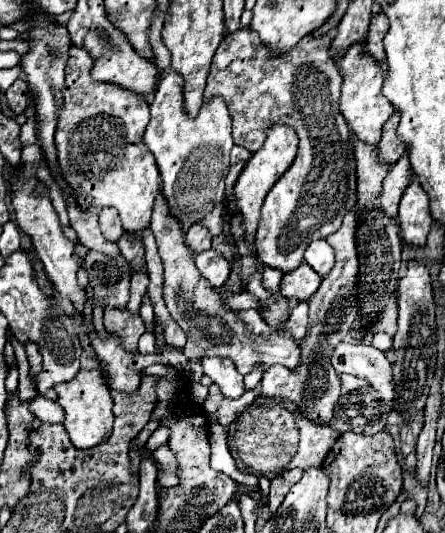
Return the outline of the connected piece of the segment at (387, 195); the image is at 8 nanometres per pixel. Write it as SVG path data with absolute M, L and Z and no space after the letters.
M408 152L398 160L398 164L394 164L394 168L390 170L390 174L384 180L384 190L382 190L382 198L380 198L380 208L386 210L386 214L396 216L398 214L398 204L400 198L404 194L404 190L410 184L412 178L412 168L410 168L410 160L408 160Z

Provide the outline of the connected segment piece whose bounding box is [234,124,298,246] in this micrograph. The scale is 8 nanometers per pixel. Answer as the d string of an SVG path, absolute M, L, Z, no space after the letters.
M274 124L266 130L266 142L262 144L262 148L258 152L252 154L252 158L246 162L244 172L240 174L236 186L234 186L234 200L238 206L238 212L244 216L244 228L246 228L246 242L252 246L254 244L254 234L256 234L256 220L260 220L260 206L262 200L266 198L266 192L270 192L270 188L278 182L278 178L286 172L286 168L290 168L290 164L294 162L298 150L298 136L294 132L292 126L284 126L284 124Z

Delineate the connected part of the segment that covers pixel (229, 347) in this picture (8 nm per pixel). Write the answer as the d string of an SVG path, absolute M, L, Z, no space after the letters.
M162 192L158 194L158 200L154 204L154 214L150 228L156 236L158 252L164 262L164 302L170 310L172 318L180 324L180 328L186 332L188 342L184 348L184 354L188 360L204 358L204 356L228 356L236 362L238 372L248 374L254 368L270 368L274 364L282 364L290 370L296 370L300 366L300 342L278 324L276 334L272 336L256 336L246 330L246 324L238 316L238 312L230 310L228 304L220 298L220 292L210 286L206 278L200 276L196 264L194 264L194 252L190 252L190 246L186 244L186 234L182 224L170 216L170 210L166 208L166 198Z

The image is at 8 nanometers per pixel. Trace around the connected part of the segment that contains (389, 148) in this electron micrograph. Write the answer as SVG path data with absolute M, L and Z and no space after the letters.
M394 112L390 116L390 120L384 124L382 128L382 140L378 142L378 150L380 150L380 158L394 164L404 152L406 152L406 144L402 144L402 140L398 140L396 136L396 128L398 128L400 116L398 112Z

